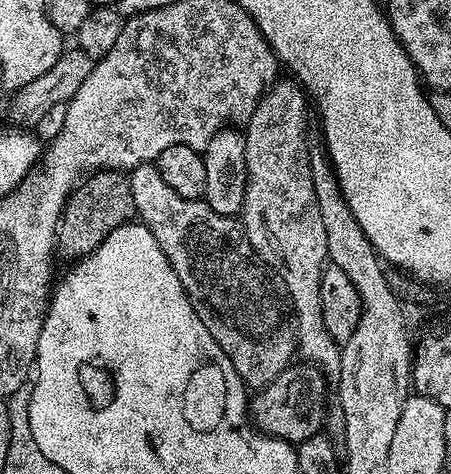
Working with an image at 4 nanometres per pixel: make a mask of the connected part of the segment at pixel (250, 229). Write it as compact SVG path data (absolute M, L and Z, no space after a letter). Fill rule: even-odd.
M276 80L268 88L257 103L257 111L245 126L247 186L241 224L257 256L287 284L298 356L304 362L316 365L328 378L335 379L341 367L341 345L333 339L333 335L329 335L329 331L325 331L325 319L321 319L321 275L327 261L327 232L325 223L321 223L319 200L311 178L311 149L307 145L307 121L303 118L307 113L307 105L309 109L309 101L294 80L286 80Z

